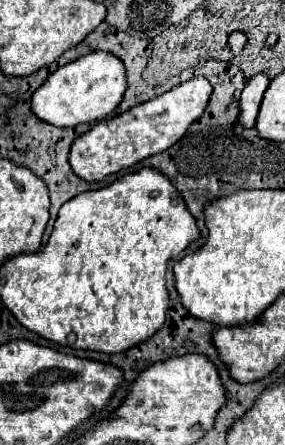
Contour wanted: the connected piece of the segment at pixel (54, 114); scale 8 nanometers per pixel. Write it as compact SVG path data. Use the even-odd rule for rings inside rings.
M88 53L80 59L56 69L40 89L32 95L32 111L46 123L56 127L76 127L106 119L114 113L126 93L128 81L124 65L112 53Z

